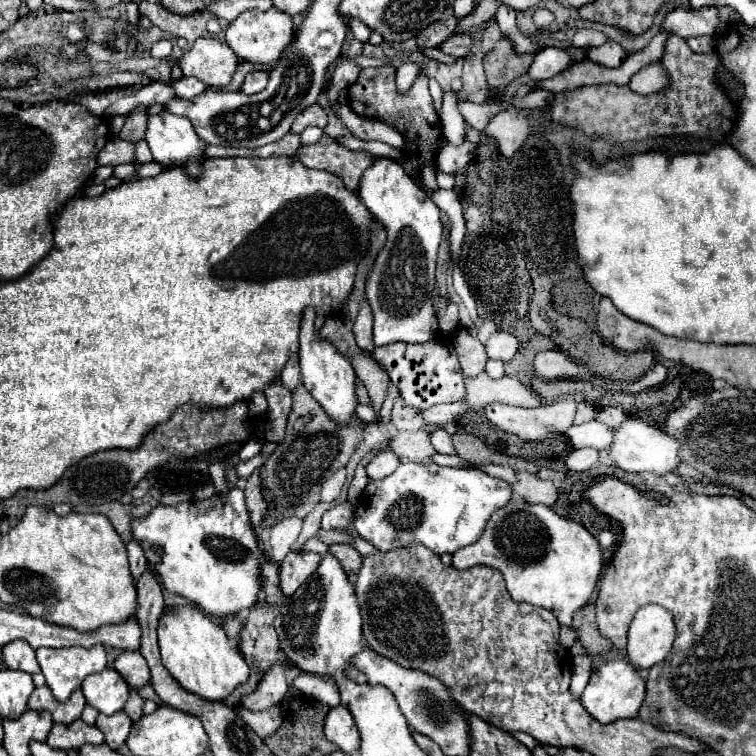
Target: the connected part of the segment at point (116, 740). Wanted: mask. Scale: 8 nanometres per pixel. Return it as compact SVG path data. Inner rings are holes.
M117 712L117 714L111 714L111 716L105 716L105 714L99 714L97 716L97 728L105 734L105 742L109 748L113 750L119 750L121 744L127 740L129 736L129 730L131 730L131 720L125 712Z

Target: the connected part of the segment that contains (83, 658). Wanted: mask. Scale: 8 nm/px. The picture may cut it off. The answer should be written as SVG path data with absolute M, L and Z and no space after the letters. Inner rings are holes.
M95 644L91 648L39 648L37 660L47 686L59 702L67 702L71 692L81 688L85 676L103 672L107 668L107 656L101 644Z

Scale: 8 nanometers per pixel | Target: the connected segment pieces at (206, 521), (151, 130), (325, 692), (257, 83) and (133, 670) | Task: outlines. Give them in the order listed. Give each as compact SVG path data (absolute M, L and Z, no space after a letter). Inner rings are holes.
M241 488L207 500L157 506L145 518L135 520L131 528L133 538L145 550L147 564L161 576L163 586L195 602L205 614L227 618L257 604L263 584L261 566L269 562L269 556L259 548Z
M171 112L149 116L145 142L149 144L155 162L165 166L183 166L187 172L199 172L205 142L193 132L189 118Z
M301 672L295 680L293 686L297 690L301 690L305 696L317 700L317 702L325 702L329 708L341 704L341 696L337 690L337 684L331 678L321 678L321 676L311 676Z
M255 70L255 72L249 72L247 76L245 76L245 82L243 82L243 88L241 88L241 92L245 92L245 94L257 94L257 92L261 92L263 88L265 88L265 84L267 84L267 72L265 70Z
M121 652L119 658L115 660L113 668L125 678L125 682L131 688L147 686L151 680L149 666L147 666L145 658L141 656L141 652Z

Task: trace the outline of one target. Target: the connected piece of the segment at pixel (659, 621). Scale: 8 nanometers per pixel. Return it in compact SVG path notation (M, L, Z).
M649 604L641 608L629 626L627 658L635 668L649 670L665 660L675 640L673 616L661 608Z

